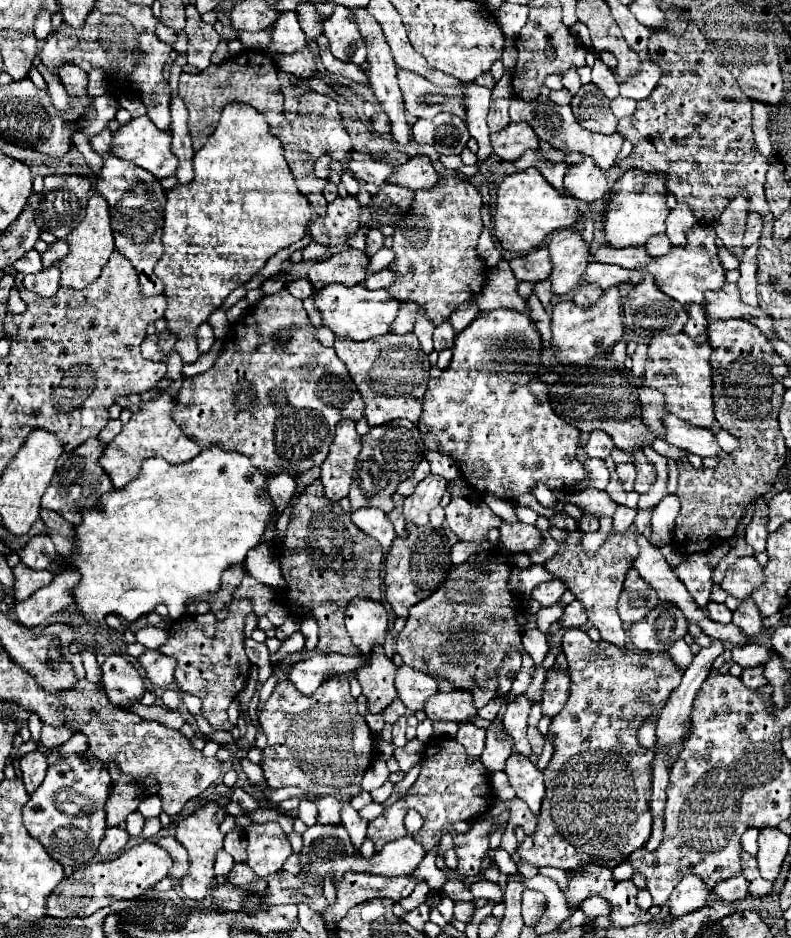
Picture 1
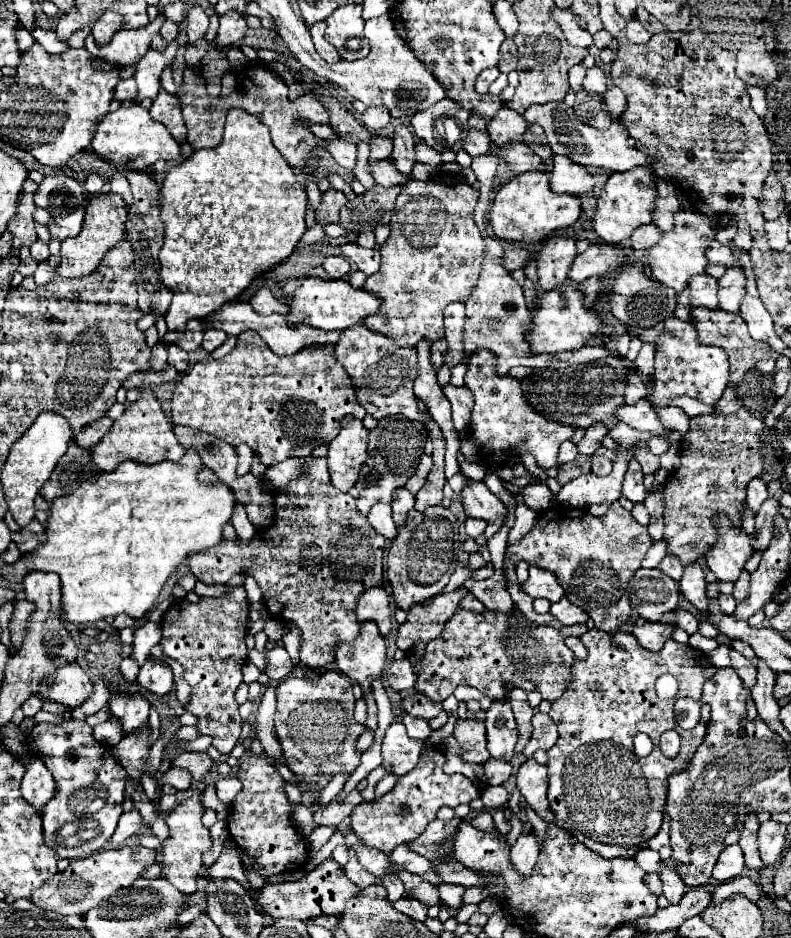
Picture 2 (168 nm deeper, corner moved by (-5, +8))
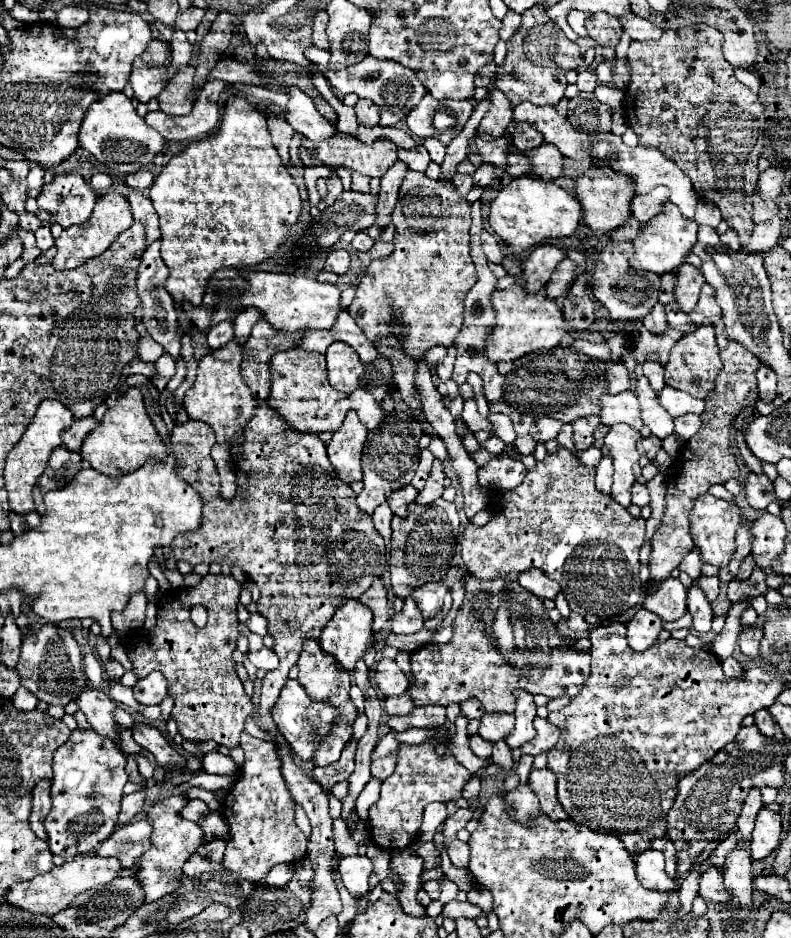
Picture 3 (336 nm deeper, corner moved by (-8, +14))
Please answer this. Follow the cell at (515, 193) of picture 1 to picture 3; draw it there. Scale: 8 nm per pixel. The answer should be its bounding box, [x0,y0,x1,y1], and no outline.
[489,176,581,256]

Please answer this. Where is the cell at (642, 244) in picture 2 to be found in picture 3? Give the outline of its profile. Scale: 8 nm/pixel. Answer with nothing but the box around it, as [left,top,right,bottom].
[611,218,639,242]

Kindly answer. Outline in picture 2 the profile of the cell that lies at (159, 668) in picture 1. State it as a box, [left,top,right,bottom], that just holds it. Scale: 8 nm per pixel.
[136,660,174,696]

